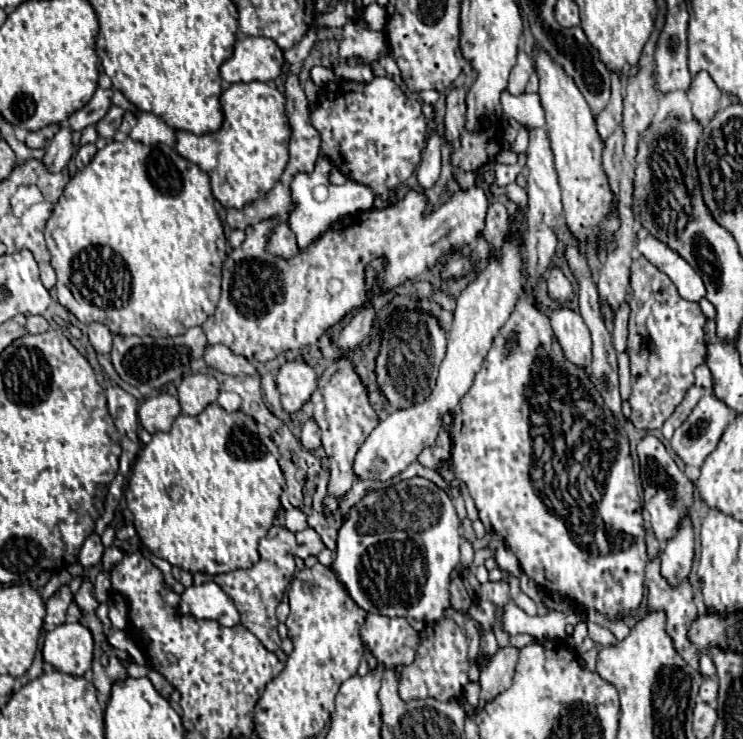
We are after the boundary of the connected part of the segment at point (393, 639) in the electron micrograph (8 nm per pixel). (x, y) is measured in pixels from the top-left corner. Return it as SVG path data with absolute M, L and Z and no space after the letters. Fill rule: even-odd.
M366 614L360 636L370 652L380 660L382 668L396 668L414 662L418 632L408 624L406 618Z

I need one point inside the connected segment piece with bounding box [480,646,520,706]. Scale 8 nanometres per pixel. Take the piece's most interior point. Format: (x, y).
(497, 675)

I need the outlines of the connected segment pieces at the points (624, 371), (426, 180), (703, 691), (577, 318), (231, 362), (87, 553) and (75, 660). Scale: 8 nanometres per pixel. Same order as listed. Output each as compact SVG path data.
M628 352L618 354L618 374L620 374L620 396L622 396L622 400L628 400L628 396L630 396L630 360L628 360Z
M432 130L426 142L426 150L422 154L422 162L418 166L418 184L422 188L434 186L434 182L440 176L440 146L442 146L442 136Z
M704 678L702 686L700 686L700 698L708 704L716 702L716 694L718 694L718 682L716 678Z
M556 306L550 312L550 322L566 358L580 368L588 368L592 360L592 340L582 316L572 308Z
M208 346L204 352L204 362L224 374L258 374L256 366L244 356L232 354L226 346Z
M94 532L90 534L90 538L86 538L82 550L80 550L80 564L82 566L94 566L102 560L102 552L104 552L104 546L100 542L100 536Z
M66 622L46 634L42 654L44 662L56 670L84 676L92 668L92 648L94 640L90 630L80 622Z

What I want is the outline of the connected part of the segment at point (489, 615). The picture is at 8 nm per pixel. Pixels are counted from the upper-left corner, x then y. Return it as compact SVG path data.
M475 601L470 606L470 616L480 624L480 630L490 630L492 624L494 624L494 604L492 602L482 602L478 604L478 601Z

